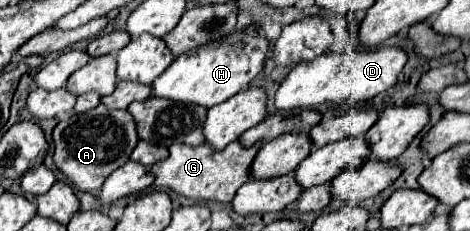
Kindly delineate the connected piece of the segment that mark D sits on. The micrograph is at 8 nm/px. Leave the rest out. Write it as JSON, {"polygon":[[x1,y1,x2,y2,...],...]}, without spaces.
{"polygon":[[385,47,379,51,343,51,325,53,313,61,299,63,281,83,275,93,275,107,279,111,311,109,323,103,343,103,343,101,369,101,375,95,387,91,397,83,407,55,401,49]]}

